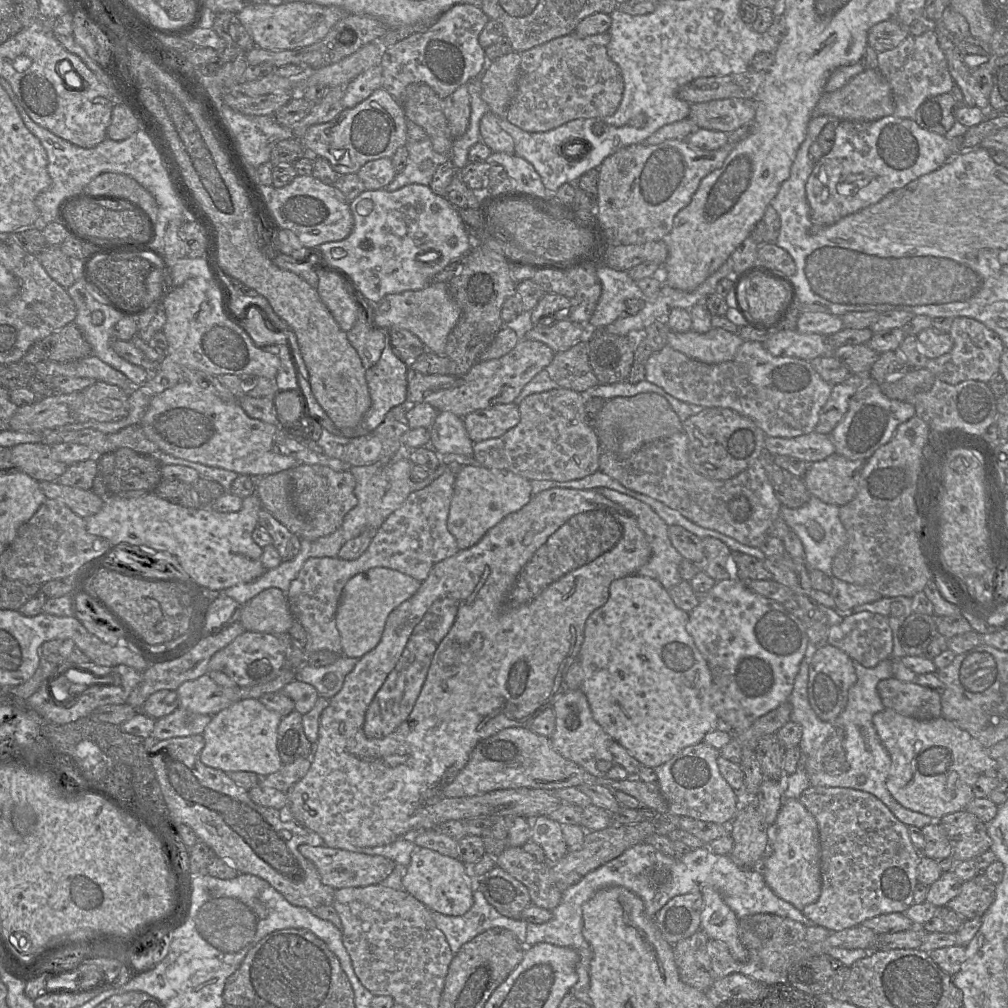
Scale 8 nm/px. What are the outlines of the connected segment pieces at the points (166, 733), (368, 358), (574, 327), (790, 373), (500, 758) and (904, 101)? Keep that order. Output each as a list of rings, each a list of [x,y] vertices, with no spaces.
[[[179,706],[172,713],[155,721],[151,740],[202,734],[211,719],[212,716],[195,713]]]
[[[362,309],[353,328],[347,332],[347,337],[366,370],[379,361],[385,347],[385,335],[374,324],[369,323]]]
[[[559,320],[550,326],[537,325],[529,330],[524,339],[540,341],[549,346],[554,353],[568,350],[577,340],[586,336],[589,328],[570,321]]]
[[[744,341],[733,360],[718,364],[691,359],[667,344],[660,351],[653,352],[644,366],[646,381],[662,388],[667,394],[704,408],[732,409],[753,420],[768,437],[794,438],[813,432],[832,390],[832,385],[821,378],[809,361],[773,356],[762,343],[755,341]]]
[[[510,727],[480,741],[472,750],[465,767],[454,780],[444,787],[442,796],[449,798],[476,796],[501,789],[538,788],[560,789],[583,784],[602,785],[612,792],[621,790],[636,798],[641,807],[658,813],[668,811],[668,803],[659,787],[643,782],[636,776],[624,780],[599,778],[578,764],[561,756],[552,746],[551,739],[538,735],[529,728]]]
[[[928,29],[919,36],[908,35],[895,48],[878,52],[877,59],[877,69],[891,87],[895,106],[893,115],[899,118],[914,120],[918,107],[925,99],[949,93],[955,84],[933,29]]]

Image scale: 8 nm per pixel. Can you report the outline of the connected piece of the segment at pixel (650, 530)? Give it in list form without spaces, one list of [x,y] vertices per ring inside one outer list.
[[[606,487],[594,488],[594,490],[610,501],[622,506],[627,512],[632,514],[635,517],[640,529],[645,534],[651,548],[651,555],[647,563],[640,567],[636,574],[657,580],[666,590],[679,584],[682,579],[678,568],[680,562],[683,560],[683,557],[675,549],[669,539],[667,532],[668,525],[650,506],[636,498]]]

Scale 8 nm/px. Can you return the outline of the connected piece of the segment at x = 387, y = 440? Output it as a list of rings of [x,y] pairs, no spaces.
[[[388,412],[383,422],[370,433],[359,437],[338,436],[322,426],[318,444],[323,448],[326,456],[338,459],[351,466],[367,466],[375,463],[395,462],[407,458],[408,450],[402,443],[401,437],[410,430],[407,424],[397,421],[391,412]]]

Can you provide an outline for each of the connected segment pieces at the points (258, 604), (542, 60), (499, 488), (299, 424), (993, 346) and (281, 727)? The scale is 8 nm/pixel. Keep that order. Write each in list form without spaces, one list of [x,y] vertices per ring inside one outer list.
[[[268,588],[242,605],[239,621],[245,631],[273,635],[288,633],[294,621],[286,594]]]
[[[607,32],[587,36],[585,38],[579,38],[574,34],[569,34],[555,38],[547,43],[519,53],[521,63],[517,90],[507,110],[504,113],[505,119],[527,132],[546,132],[575,119],[612,116],[618,109],[622,100],[624,91],[624,80],[620,68],[608,56],[607,46],[609,44],[609,41],[610,35]]]
[[[478,464],[458,468],[447,527],[456,539],[459,550],[475,545],[489,529],[524,507],[531,497],[530,481],[510,471],[489,469]]]
[[[294,390],[278,391],[274,406],[279,427],[299,439],[311,438],[313,418],[306,415],[306,401]]]
[[[956,317],[953,319],[949,335],[953,341],[952,349],[938,358],[929,359],[925,367],[937,379],[950,385],[966,380],[988,383],[1000,373],[1000,359],[1005,343],[996,331],[976,319]]]
[[[296,710],[281,718],[277,728],[277,749],[283,764],[298,758],[312,760],[313,744],[305,735],[302,716]]]

